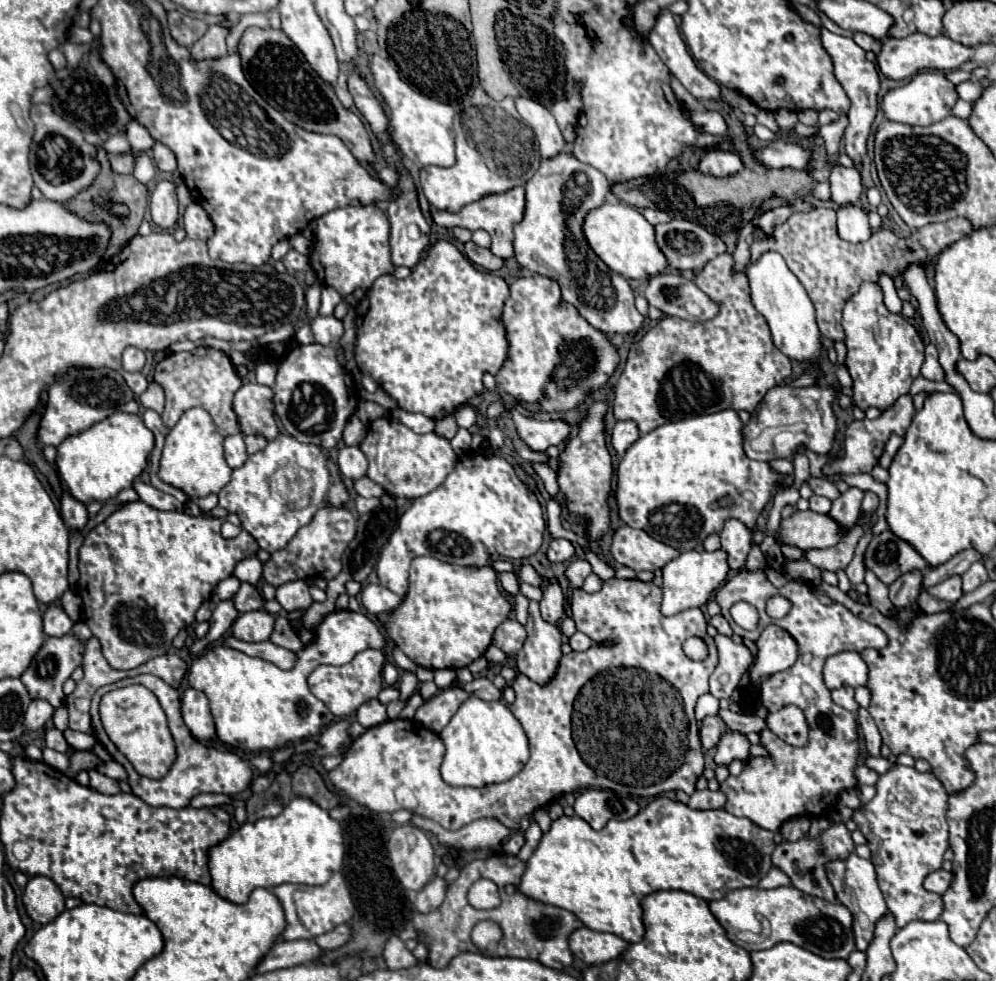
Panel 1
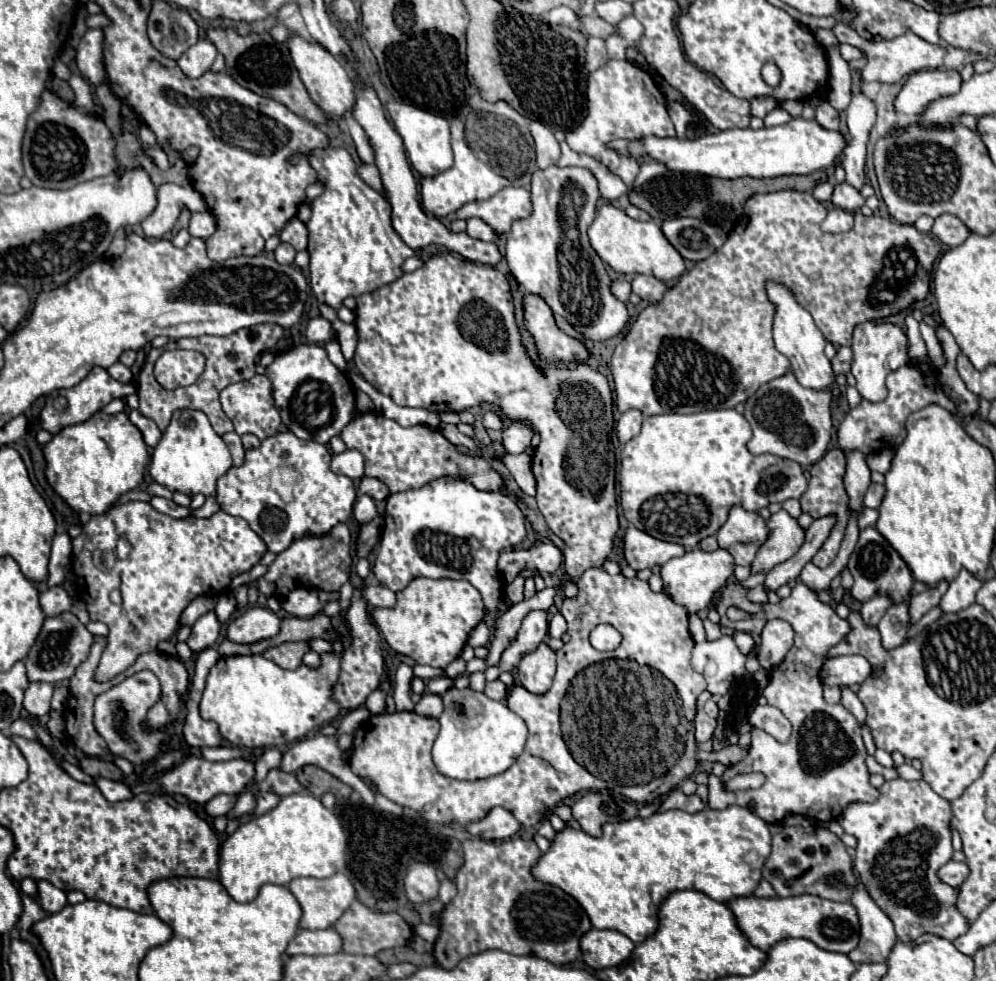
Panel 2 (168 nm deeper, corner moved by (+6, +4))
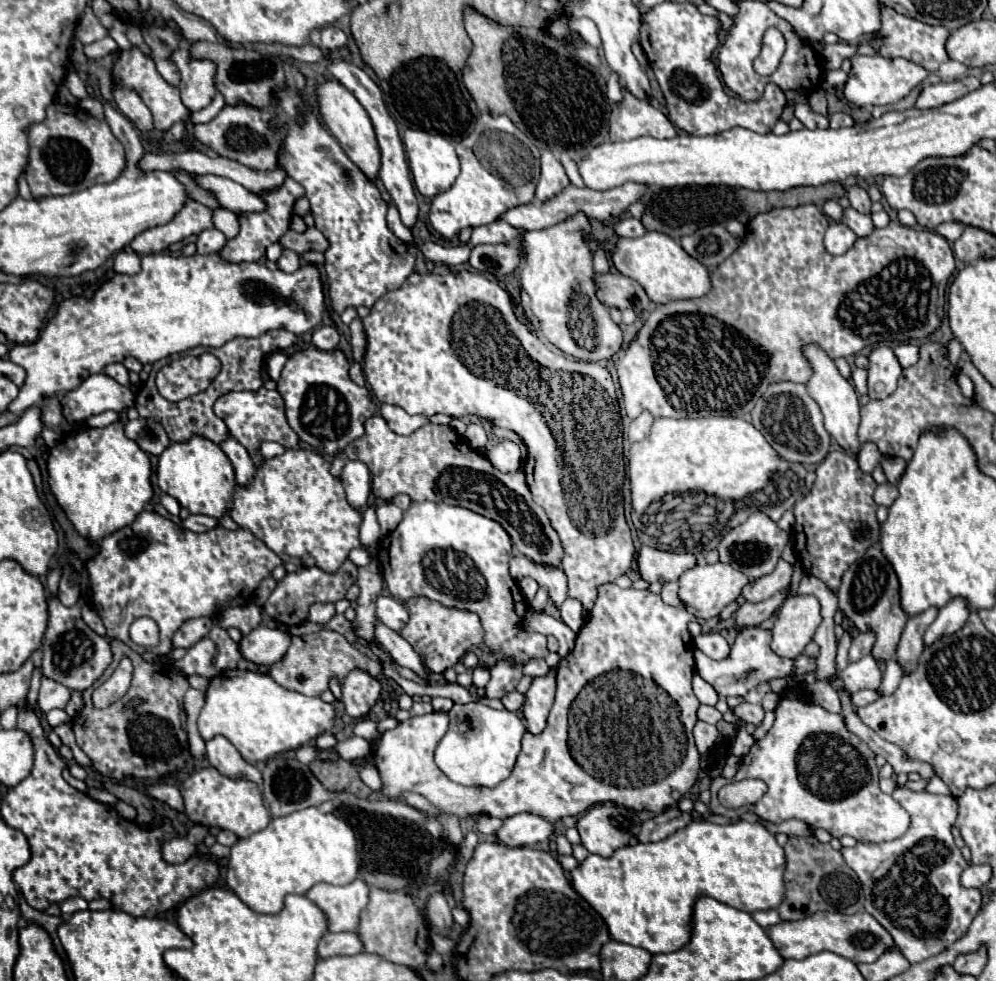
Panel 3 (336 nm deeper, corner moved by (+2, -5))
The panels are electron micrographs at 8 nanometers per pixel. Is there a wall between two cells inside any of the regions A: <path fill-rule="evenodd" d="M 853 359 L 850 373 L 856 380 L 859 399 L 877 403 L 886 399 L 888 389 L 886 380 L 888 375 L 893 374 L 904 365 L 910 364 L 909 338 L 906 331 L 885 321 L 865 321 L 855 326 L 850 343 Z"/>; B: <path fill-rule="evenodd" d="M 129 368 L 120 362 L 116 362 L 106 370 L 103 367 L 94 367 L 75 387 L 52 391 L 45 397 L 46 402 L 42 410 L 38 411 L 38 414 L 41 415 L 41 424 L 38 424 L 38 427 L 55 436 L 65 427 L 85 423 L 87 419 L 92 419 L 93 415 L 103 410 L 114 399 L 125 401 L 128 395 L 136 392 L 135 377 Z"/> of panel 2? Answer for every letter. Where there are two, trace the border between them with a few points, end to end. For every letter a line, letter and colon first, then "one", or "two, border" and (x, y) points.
A: one
B: two, border (105, 370), (118, 382), (133, 383)

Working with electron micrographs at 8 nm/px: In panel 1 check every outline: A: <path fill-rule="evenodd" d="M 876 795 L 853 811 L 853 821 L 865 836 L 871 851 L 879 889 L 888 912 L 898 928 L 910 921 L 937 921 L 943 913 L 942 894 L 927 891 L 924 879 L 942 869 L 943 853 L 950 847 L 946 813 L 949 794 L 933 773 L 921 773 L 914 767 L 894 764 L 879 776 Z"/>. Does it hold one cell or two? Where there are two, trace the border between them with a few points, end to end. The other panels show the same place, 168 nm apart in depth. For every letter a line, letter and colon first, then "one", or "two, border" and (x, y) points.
A: one

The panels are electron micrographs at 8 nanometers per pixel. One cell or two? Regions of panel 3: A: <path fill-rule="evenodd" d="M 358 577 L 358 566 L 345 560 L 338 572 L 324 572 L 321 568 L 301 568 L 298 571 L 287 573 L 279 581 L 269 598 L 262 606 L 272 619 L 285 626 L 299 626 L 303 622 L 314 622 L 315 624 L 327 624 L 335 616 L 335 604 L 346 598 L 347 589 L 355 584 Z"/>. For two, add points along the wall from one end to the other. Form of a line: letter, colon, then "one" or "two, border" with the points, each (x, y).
A: two, border (333, 603), (330, 601), (314, 603), (308, 609), (308, 619)

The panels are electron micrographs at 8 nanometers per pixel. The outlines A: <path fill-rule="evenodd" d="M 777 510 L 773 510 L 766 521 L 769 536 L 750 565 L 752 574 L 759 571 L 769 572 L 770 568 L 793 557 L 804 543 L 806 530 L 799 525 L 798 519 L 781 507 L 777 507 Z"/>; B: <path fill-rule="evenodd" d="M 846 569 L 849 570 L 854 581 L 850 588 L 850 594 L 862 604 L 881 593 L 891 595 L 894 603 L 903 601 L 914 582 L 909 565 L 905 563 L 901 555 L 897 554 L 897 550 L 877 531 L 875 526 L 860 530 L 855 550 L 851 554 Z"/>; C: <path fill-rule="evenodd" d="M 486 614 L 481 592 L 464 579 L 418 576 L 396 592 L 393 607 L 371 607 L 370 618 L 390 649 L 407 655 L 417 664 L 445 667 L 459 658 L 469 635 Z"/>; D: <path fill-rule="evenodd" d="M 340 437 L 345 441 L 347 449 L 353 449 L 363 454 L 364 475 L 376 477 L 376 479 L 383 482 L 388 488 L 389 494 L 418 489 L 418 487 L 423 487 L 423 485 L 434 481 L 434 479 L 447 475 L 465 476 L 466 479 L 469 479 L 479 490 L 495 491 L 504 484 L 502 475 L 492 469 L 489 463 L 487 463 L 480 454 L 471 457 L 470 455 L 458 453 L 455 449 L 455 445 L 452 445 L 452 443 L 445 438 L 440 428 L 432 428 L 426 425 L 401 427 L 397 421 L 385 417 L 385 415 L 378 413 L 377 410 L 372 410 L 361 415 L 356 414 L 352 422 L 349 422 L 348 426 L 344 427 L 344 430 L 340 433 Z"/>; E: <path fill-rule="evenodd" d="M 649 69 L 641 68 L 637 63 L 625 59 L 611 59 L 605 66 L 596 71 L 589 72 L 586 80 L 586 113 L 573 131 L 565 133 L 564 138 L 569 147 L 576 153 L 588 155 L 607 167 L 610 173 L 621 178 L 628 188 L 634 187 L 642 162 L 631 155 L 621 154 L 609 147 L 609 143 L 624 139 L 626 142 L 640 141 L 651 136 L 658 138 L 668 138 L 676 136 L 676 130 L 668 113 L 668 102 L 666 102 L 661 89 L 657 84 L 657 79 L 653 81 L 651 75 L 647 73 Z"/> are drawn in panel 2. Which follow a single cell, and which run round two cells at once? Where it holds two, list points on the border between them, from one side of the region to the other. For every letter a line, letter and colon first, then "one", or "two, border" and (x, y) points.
A: one
B: one
C: one
D: one
E: one

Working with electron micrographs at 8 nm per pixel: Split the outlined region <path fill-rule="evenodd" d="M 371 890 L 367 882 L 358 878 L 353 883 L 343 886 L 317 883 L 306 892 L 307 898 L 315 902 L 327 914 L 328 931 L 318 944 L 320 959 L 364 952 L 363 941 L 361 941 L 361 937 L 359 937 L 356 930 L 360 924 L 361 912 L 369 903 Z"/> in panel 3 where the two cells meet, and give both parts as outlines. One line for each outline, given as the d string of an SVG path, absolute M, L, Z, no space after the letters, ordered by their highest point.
M358 878L343 886L317 883L306 895L327 914L328 931L339 933L357 930L371 890L367 882Z
M327 931L318 944L320 959L339 955L355 955L359 952L364 952L364 945L356 931L339 933Z

